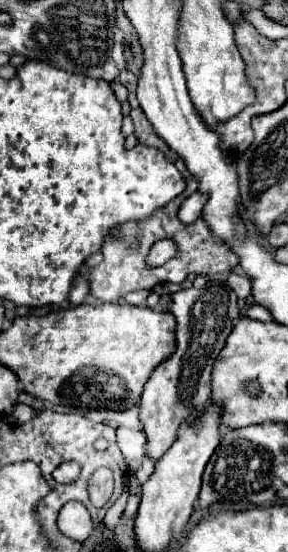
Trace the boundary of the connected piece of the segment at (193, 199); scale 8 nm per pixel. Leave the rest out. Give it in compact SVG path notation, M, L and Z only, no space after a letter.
M200 191L192 193L192 195L182 203L178 217L180 217L184 223L194 223L194 221L200 217L206 201L208 201L208 195L204 195L204 193L200 193Z

